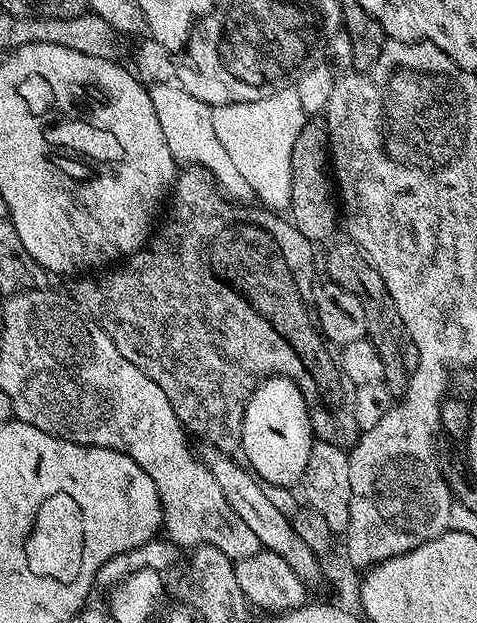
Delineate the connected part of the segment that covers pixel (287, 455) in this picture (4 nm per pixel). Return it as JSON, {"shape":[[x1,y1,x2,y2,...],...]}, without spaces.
{"shape":[[270,376,257,387,249,399,243,418,241,452,249,459,248,467,258,472,260,479,277,487,292,489,305,475,307,458,315,437,309,424,309,411,300,388,287,378]]}

